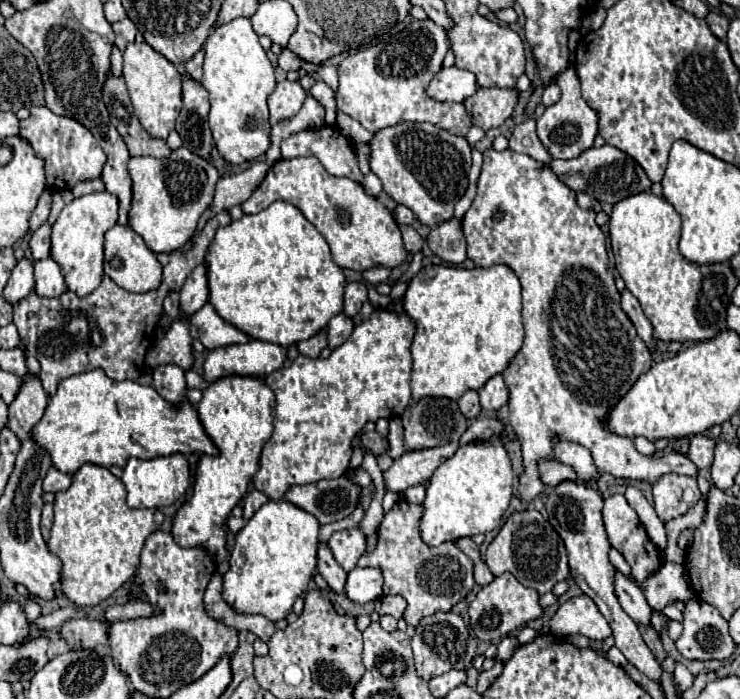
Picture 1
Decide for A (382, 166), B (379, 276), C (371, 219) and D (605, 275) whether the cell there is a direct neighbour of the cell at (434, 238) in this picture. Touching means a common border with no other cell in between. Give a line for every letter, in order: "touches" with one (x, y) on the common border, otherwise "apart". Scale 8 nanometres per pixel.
A: touches (442, 222)
B: apart
C: apart
D: touches (464, 238)

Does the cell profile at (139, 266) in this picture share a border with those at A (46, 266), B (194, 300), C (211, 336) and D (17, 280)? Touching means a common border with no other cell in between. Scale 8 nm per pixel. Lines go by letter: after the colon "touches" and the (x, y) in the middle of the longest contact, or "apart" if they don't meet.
A: apart
B: apart
C: apart
D: apart

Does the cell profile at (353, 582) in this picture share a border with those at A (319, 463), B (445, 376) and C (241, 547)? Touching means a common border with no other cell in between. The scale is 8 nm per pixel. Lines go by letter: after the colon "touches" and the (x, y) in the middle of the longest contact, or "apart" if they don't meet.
A: apart
B: apart
C: apart

